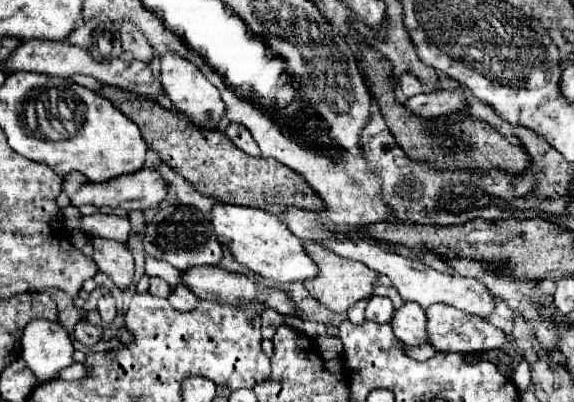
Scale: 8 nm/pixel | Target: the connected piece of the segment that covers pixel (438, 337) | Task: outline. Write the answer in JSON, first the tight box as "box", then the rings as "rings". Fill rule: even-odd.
{"box":[425,303,509,353],"rings":[[[433,303],[431,307],[425,309],[427,313],[427,333],[429,333],[429,343],[447,353],[447,351],[461,351],[461,353],[473,353],[473,351],[489,351],[489,349],[501,349],[509,337],[497,329],[495,325],[487,323],[483,317],[465,313],[457,307],[451,307],[447,303]]]}

